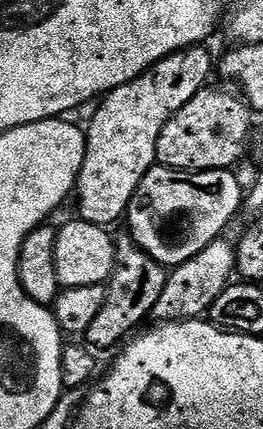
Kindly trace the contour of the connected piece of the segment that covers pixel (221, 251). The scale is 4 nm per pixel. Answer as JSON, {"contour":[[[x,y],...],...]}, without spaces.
{"contour":[[[215,239],[197,256],[191,257],[188,262],[181,263],[168,273],[165,288],[161,291],[157,304],[153,304],[151,318],[156,323],[188,322],[190,319],[200,319],[210,311],[213,301],[230,285],[236,271],[234,243],[225,239]]]}

